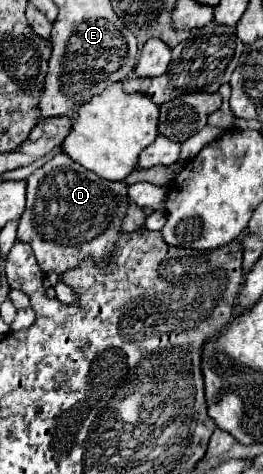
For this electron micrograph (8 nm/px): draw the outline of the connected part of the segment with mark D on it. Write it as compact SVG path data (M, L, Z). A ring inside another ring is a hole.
M58 153L26 179L26 189L28 189L26 191L26 211L20 219L18 241L24 241L34 249L36 259L44 273L54 271L62 275L64 271L76 267L82 259L90 255L94 257L94 261L110 257L114 243L118 241L122 233L120 225L122 225L126 207L128 207L128 195L126 195L128 185L124 181L118 183L118 181L100 179L92 171L74 163L66 153Z

